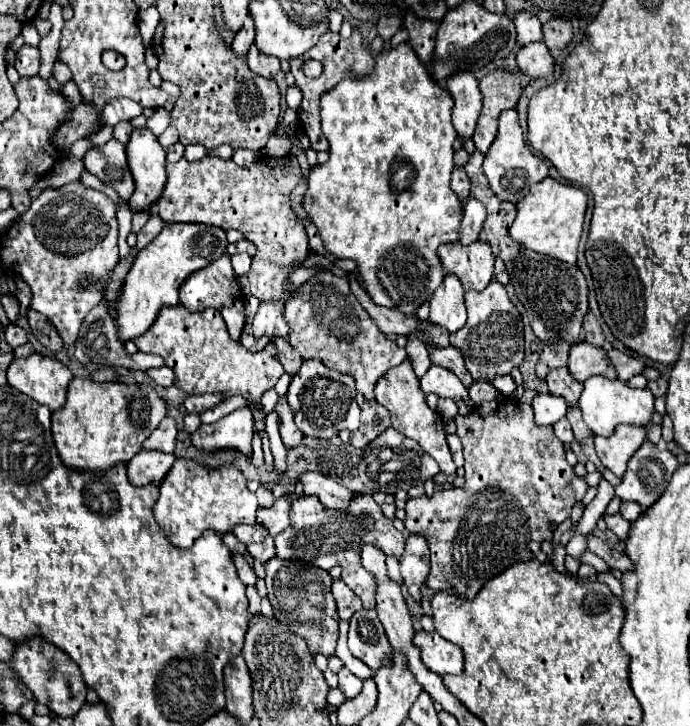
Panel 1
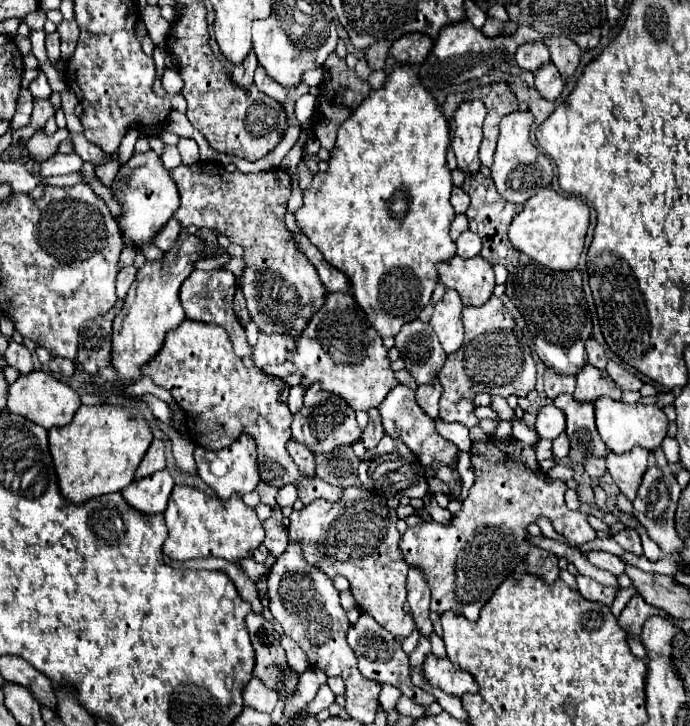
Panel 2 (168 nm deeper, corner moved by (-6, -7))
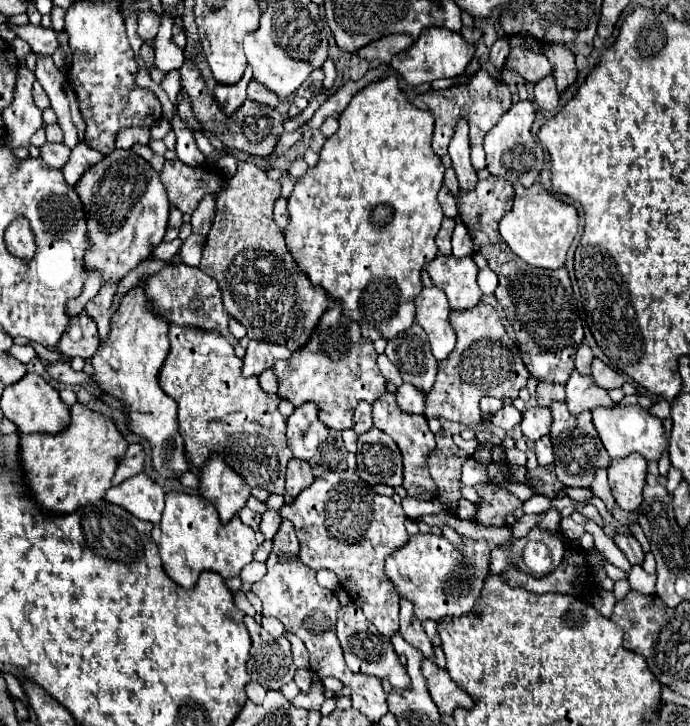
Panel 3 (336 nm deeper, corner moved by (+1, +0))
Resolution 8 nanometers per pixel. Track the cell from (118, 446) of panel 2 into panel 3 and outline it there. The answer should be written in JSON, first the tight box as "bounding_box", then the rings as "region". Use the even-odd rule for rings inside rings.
{"bounding_box":[20,403,128,515],"region":[[[76,403],[72,405],[72,421],[70,427],[64,429],[60,437],[44,437],[44,433],[32,433],[32,435],[20,435],[20,465],[24,469],[24,483],[28,485],[28,495],[32,501],[48,515],[68,515],[76,509],[94,503],[104,497],[104,491],[112,487],[110,479],[118,465],[118,459],[128,449],[128,443],[116,429],[116,425],[102,415],[90,411],[88,407]]]}

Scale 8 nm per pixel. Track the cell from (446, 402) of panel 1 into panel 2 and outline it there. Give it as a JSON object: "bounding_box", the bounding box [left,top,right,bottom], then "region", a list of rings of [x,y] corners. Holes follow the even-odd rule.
{"bounding_box":[437,296,535,428],"region":[[[491,296],[479,308],[463,308],[463,322],[465,342],[457,352],[447,356],[447,362],[437,376],[443,384],[439,416],[445,422],[459,422],[471,428],[479,422],[473,414],[473,396],[479,392],[501,394],[503,398],[511,394],[527,396],[529,390],[535,388],[535,362],[515,318],[497,296]]]}

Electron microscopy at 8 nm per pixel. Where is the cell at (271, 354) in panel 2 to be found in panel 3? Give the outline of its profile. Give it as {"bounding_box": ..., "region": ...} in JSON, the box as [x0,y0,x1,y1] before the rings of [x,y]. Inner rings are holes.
{"bounding_box":[242,341,292,377],"region":[[[250,341],[250,345],[246,347],[246,355],[244,355],[242,375],[258,377],[262,371],[270,369],[278,359],[290,359],[290,357],[292,353],[284,349],[284,345],[266,343],[266,341]]]}

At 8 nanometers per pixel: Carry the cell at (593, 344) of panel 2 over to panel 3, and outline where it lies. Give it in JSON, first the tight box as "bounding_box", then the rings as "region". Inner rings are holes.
{"bounding_box":[574,345,594,375],"region":[[[580,345],[578,347],[578,353],[576,353],[576,361],[574,361],[574,365],[576,365],[576,371],[578,373],[582,373],[582,375],[590,375],[590,367],[592,367],[592,359],[594,359],[594,355],[592,355],[592,351],[590,351],[590,347],[588,345]]]}

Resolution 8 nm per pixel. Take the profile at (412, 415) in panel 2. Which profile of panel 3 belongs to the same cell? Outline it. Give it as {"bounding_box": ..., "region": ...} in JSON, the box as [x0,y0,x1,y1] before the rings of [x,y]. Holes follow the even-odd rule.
{"bounding_box":[372,395,436,499],"region":[[[394,395],[380,397],[380,401],[376,401],[372,407],[374,407],[372,409],[374,427],[388,433],[396,441],[396,445],[398,445],[398,449],[402,453],[402,459],[404,459],[404,483],[402,483],[402,487],[414,499],[434,499],[436,497],[436,483],[432,481],[432,477],[428,473],[428,465],[426,465],[426,459],[434,449],[434,435],[428,429],[426,417],[424,415],[400,413]]]}

